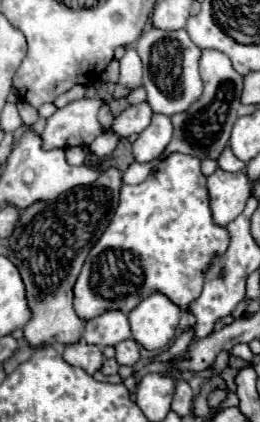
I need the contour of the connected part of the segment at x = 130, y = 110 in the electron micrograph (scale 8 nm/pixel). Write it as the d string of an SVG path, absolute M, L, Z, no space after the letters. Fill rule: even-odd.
M139 103L139 105L131 105L125 111L121 111L113 123L111 129L119 135L119 137L129 137L135 135L139 131L145 131L151 125L151 109L147 103Z

